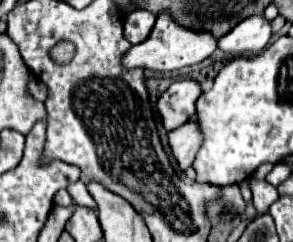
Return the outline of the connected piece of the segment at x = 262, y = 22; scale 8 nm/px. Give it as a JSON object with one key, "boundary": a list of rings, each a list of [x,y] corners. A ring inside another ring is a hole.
{"boundary":[[[250,16],[234,26],[234,30],[230,30],[226,36],[222,36],[218,40],[218,48],[226,54],[236,56],[258,54],[266,48],[270,36],[270,22],[264,16]]]}

